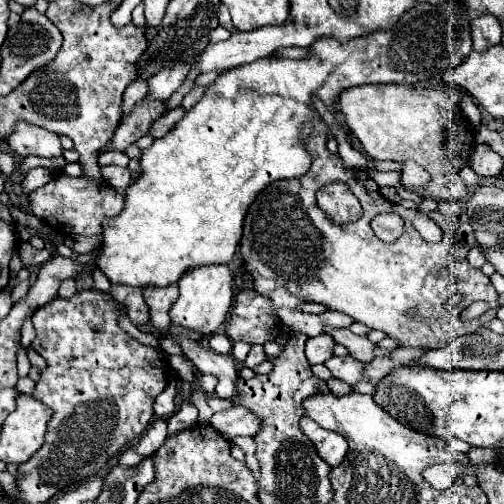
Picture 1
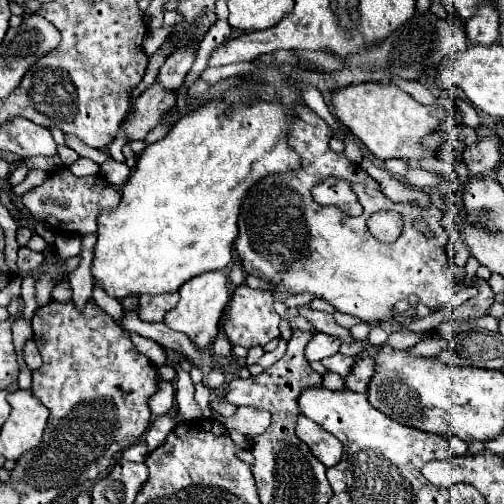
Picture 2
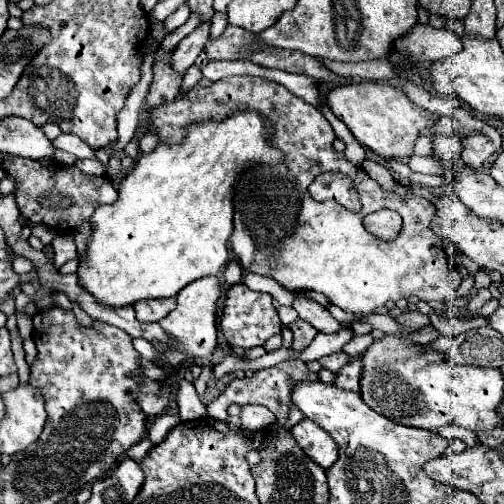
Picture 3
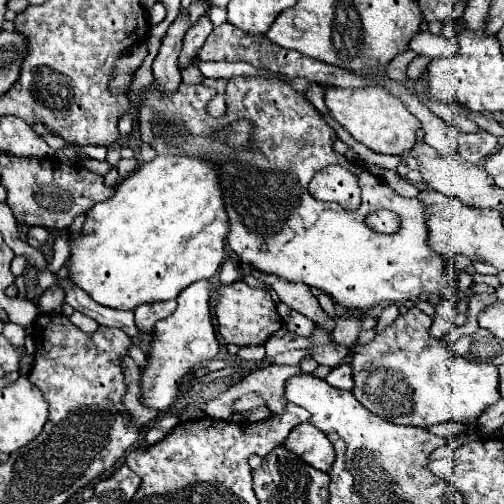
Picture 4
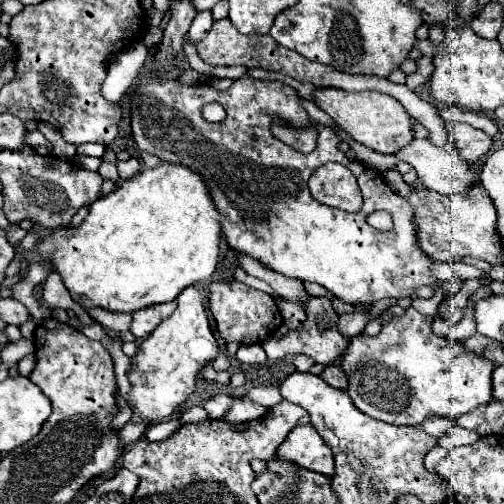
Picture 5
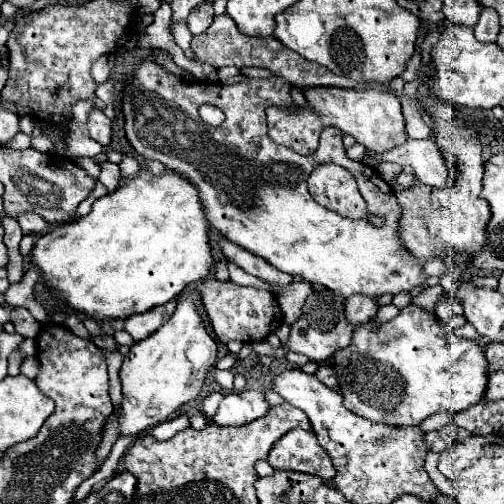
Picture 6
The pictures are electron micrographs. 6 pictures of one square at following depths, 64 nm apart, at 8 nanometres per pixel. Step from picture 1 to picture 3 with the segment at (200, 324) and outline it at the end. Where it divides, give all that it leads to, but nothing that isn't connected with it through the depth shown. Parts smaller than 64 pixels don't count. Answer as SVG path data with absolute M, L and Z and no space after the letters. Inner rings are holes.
M204 276L198 278L194 282L190 282L188 286L184 286L178 292L178 306L176 310L172 310L164 320L160 320L160 326L178 340L176 348L170 348L166 352L166 356L162 356L162 360L166 362L166 370L172 374L172 368L176 364L180 364L186 358L206 358L216 350L216 306L218 300L222 298L224 290L220 288L222 280L218 276Z

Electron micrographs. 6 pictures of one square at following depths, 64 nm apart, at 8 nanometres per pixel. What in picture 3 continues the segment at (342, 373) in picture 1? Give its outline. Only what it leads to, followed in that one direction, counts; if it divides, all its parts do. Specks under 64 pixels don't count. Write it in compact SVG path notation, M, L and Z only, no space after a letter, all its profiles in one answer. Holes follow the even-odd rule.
M336 352L336 354L330 354L330 356L320 358L318 362L322 364L322 368L328 368L332 372L338 372L338 370L342 370L350 362L350 356L346 356L344 352Z

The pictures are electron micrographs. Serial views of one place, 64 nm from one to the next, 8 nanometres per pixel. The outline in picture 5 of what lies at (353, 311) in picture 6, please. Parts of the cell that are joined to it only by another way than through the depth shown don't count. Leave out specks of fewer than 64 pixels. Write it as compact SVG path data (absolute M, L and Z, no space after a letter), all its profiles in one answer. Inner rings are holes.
M354 312L354 314L344 314L340 316L340 322L338 322L338 328L342 332L342 336L346 336L348 340L352 340L354 336L362 334L364 326L368 324L368 314L364 312Z

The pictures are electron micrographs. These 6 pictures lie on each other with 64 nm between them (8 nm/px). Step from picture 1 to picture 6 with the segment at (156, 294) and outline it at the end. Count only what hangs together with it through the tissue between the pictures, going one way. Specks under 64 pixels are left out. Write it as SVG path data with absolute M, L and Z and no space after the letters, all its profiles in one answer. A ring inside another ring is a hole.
M172 300L172 302L166 302L164 306L158 306L158 308L152 308L152 310L144 312L144 314L134 314L134 316L126 318L124 330L132 334L134 342L144 340L152 332L156 332L174 314L174 308L176 308L176 302Z

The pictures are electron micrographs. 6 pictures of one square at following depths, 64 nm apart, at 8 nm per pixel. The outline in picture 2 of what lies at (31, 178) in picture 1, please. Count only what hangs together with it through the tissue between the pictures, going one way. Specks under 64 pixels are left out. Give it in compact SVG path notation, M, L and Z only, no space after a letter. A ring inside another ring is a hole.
M35 169L29 172L25 180L12 189L11 201L15 201L17 195L23 195L29 190L41 185L49 176L49 173L41 169Z

